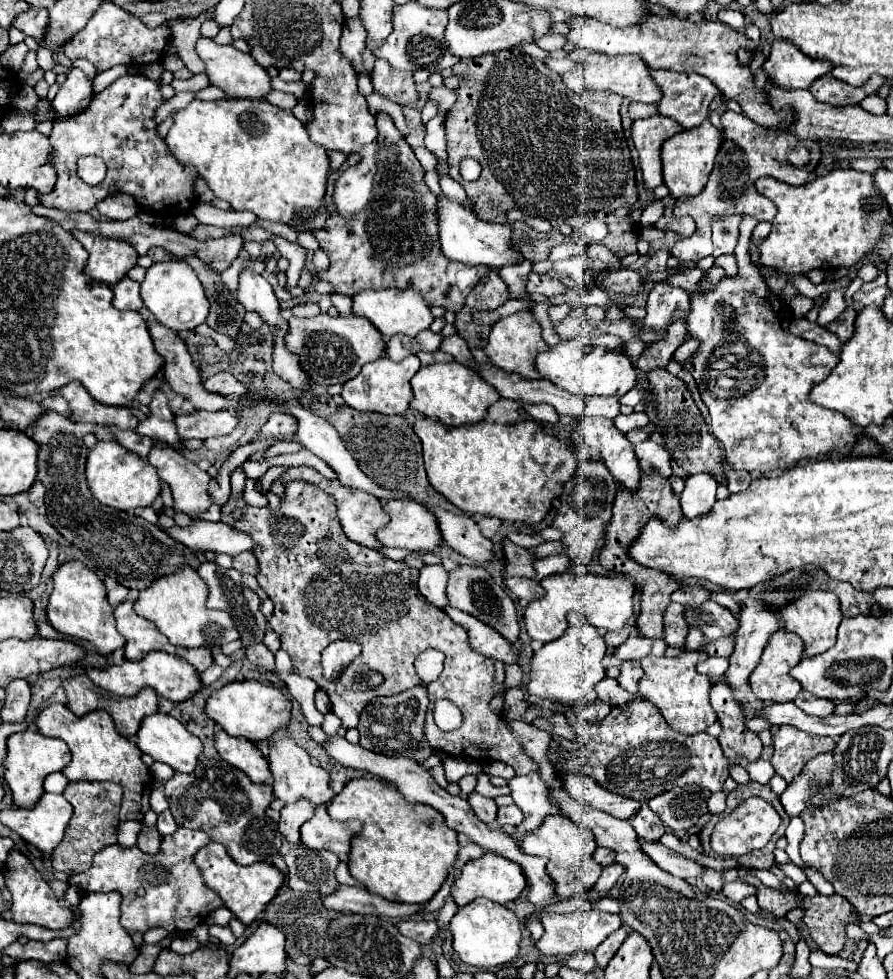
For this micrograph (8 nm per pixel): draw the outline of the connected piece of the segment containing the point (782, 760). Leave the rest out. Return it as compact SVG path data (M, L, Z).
M783 726L777 734L773 734L773 748L775 754L771 758L771 764L775 772L791 782L809 758L833 750L835 742L831 736L811 736L795 730L795 726Z

